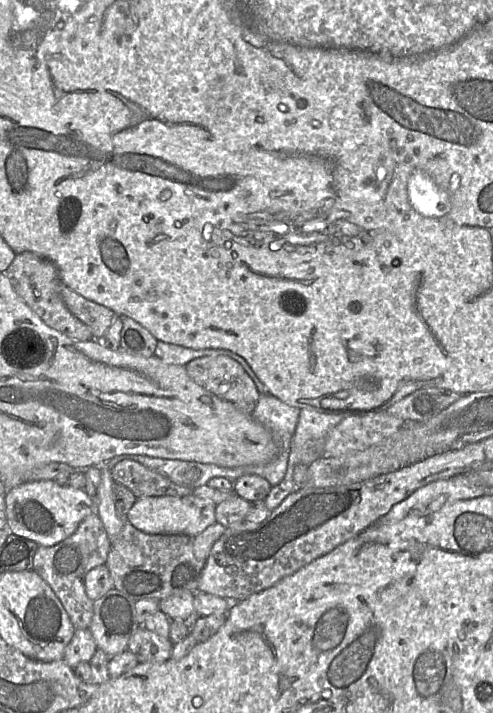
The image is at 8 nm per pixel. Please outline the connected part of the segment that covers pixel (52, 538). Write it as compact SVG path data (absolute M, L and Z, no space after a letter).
M54 480L26 481L6 492L7 527L13 534L35 541L39 546L53 546L71 536L85 517L98 514L96 502L85 492L58 484Z

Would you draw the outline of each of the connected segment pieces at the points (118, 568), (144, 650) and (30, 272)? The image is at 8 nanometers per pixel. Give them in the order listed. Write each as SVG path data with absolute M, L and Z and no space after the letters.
M124 518L124 525L111 548L105 565L114 581L115 589L133 600L162 600L184 592L195 594L203 568L215 542L226 527L216 522L195 536L184 534L145 533Z
M144 627L137 628L128 643L128 650L141 663L161 663L169 660L172 647L170 639L161 637Z
M21 252L15 255L12 263L3 273L9 279L15 292L49 327L75 340L94 339L90 328L75 317L65 305L62 298L64 284L52 262L32 252Z

